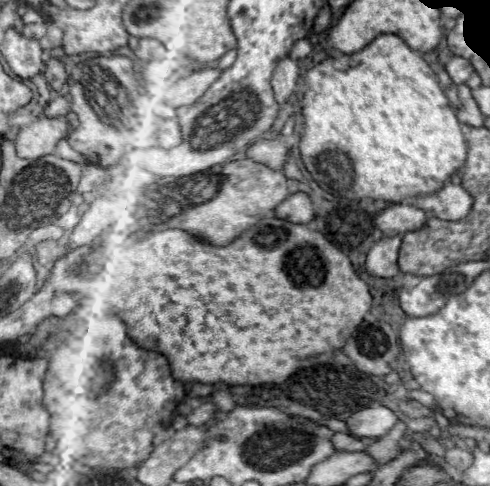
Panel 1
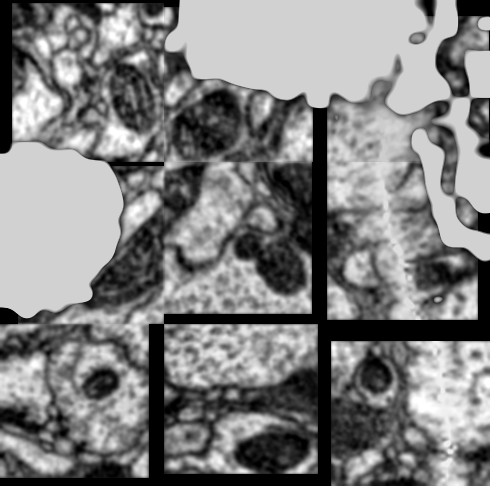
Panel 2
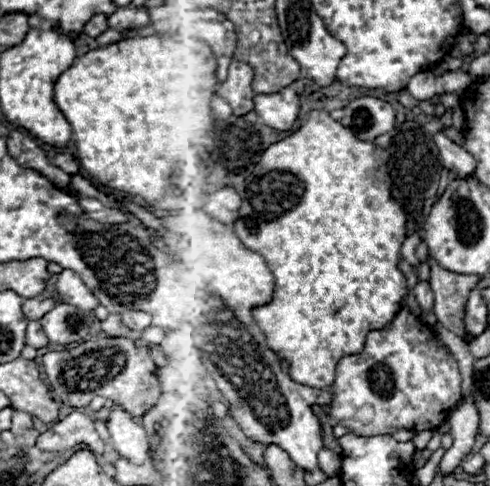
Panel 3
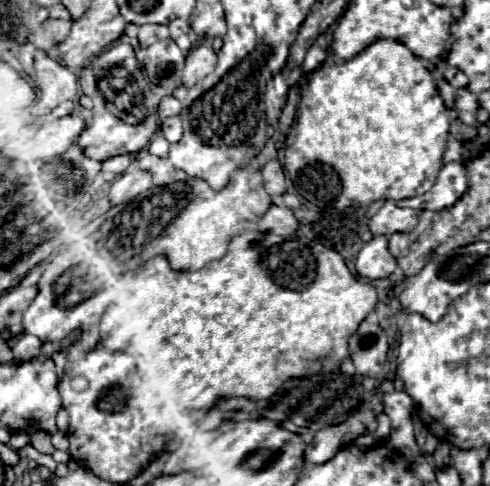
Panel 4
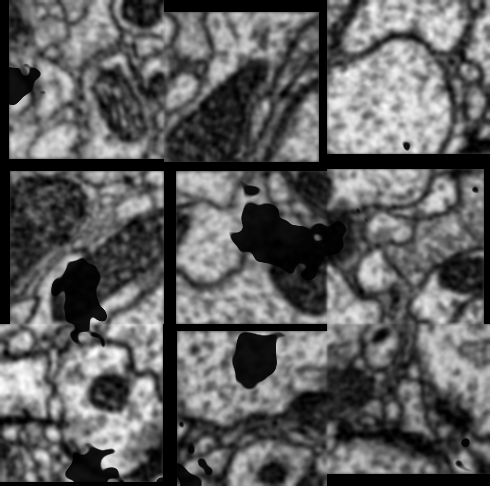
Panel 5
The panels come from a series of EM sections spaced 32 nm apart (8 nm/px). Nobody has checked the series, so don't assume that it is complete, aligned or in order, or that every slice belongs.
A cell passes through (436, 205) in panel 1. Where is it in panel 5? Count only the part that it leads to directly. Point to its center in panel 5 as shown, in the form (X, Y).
(443, 195)

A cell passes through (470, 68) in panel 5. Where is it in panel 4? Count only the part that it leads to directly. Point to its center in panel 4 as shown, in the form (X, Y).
(456, 79)

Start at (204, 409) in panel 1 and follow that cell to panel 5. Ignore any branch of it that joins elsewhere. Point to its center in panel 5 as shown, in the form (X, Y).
(204, 445)

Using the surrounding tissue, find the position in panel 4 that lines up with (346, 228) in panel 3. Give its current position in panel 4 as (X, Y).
(255, 335)

